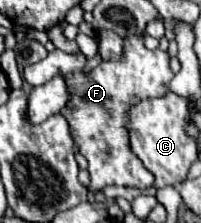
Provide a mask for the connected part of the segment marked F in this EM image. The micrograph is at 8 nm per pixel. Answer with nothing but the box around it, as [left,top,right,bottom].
[24,34,172,192]

